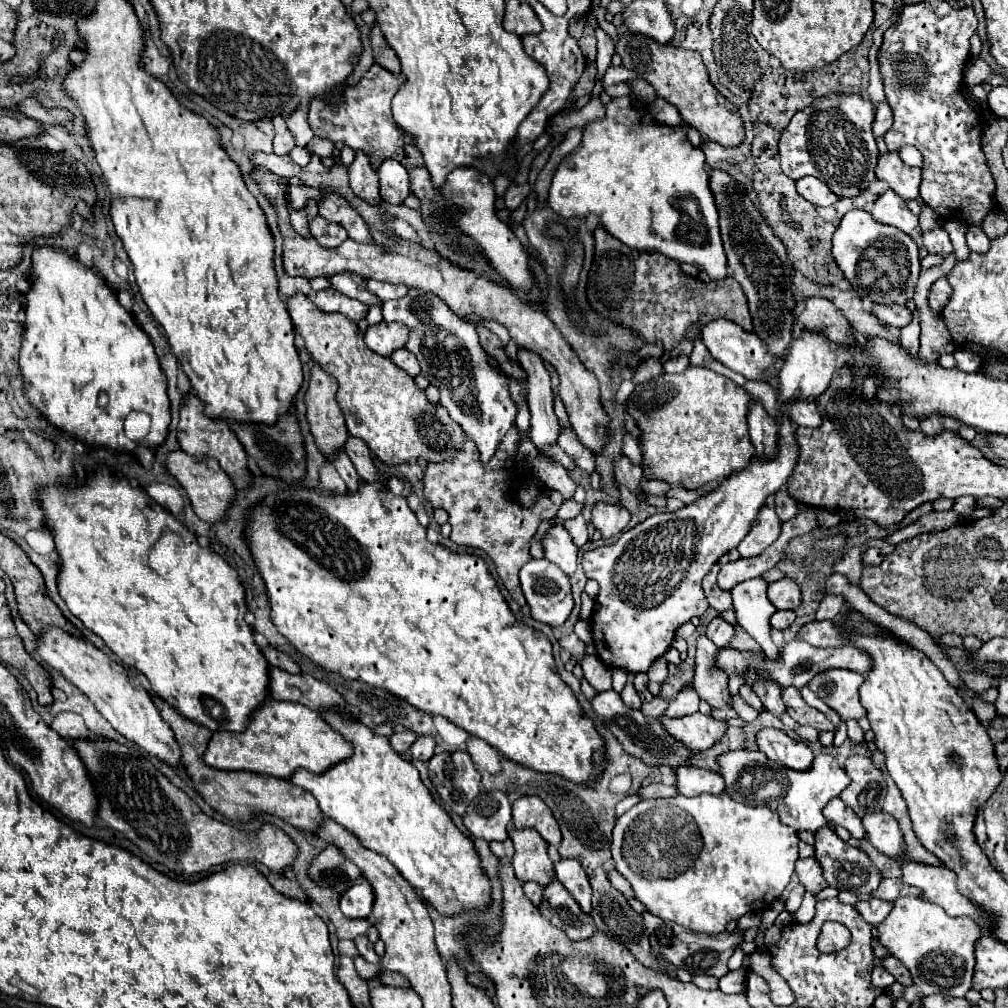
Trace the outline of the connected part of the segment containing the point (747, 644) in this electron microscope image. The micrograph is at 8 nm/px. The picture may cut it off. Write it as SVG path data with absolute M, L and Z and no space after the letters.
M735 626L737 628L737 634L733 636L733 640L731 640L731 646L733 648L737 648L737 650L751 650L751 652L761 652L761 646L743 630L743 628L739 628L739 626Z

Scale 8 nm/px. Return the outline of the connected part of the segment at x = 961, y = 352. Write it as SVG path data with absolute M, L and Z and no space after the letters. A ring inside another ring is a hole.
M965 348L958 349L953 354L957 367L964 372L977 372L981 363L980 357L971 352L971 350L965 350Z

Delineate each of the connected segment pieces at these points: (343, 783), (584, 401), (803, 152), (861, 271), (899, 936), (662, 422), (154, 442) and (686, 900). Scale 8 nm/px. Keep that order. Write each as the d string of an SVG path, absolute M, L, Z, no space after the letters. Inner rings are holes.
M319 710L319 716L351 742L353 754L323 774L295 770L289 782L311 792L321 812L351 830L365 848L391 860L417 894L441 914L451 916L461 910L487 906L491 886L481 870L475 846L453 824L449 814L435 804L431 792L419 778L419 770L391 748L387 736L375 734L361 720L351 722L351 718L335 714L335 710Z
M257 168L253 172L253 178L259 182L263 194L279 208L279 226L285 236L283 246L283 260L285 260L285 272L289 276L331 276L337 272L355 272L363 278L375 278L381 282L391 284L405 284L407 288L419 288L425 292L431 292L439 296L447 306L459 314L461 318L467 316L479 316L485 320L495 320L497 324L505 326L509 330L511 340L517 342L519 348L531 350L533 354L539 354L543 360L551 362L561 378L561 390L559 396L567 408L571 426L577 434L577 438L591 450L601 452L605 444L605 424L609 422L607 414L603 412L603 406L599 402L599 384L595 374L591 374L587 368L581 366L579 358L573 354L573 348L565 342L565 338L559 334L555 324L543 314L539 308L527 306L525 300L519 298L519 294L511 292L507 286L499 286L495 282L489 282L489 278L477 278L471 274L471 270L463 270L461 266L455 266L453 262L447 262L435 254L435 250L423 248L419 242L411 240L389 240L387 246L379 244L359 244L355 240L345 240L341 248L323 248L317 244L317 240L303 240L289 224L287 214L287 202L285 202L285 186L287 178L279 178L273 172L265 168Z
M831 94L817 98L811 106L799 110L781 134L779 156L783 172L793 180L799 180L803 176L815 176L821 182L825 182L839 198L859 196L863 190L867 190L871 182L875 182L875 164L879 150L875 144L875 136L871 132L873 122L875 122L875 106L859 94Z
M865 210L847 212L833 234L833 258L839 270L857 294L869 296L879 304L905 304L913 298L913 288L921 270L917 250L911 236L893 226L875 222Z
M915 896L897 898L893 902L891 914L875 928L877 940L887 948L891 956L903 962L907 970L911 972L913 984L905 990L905 996L903 996L907 1002L913 1002L919 996L931 996L931 994L947 994L947 998L963 998L967 990L971 988L971 976L973 976L973 966L975 966L973 944L981 938L981 934L983 932L979 924L975 924L971 918L965 918L965 916L953 918L945 914L941 906L933 906L931 902L915 898Z
M689 366L683 374L659 374L651 382L637 384L625 406L639 428L643 476L699 490L745 468L755 454L747 434L749 402L751 396L741 386L701 366Z
M41 246L41 248L35 248L33 256L31 256L31 264L33 264L33 274L35 274L35 280L31 284L31 290L27 290L25 294L25 334L23 334L23 346L21 346L21 354L19 354L19 366L21 366L21 374L23 374L23 380L25 380L25 392L27 392L27 398L31 400L31 404L43 414L47 416L47 420L57 426L59 430L65 430L69 432L73 438L77 440L83 440L83 442L89 442L89 444L101 444L101 446L107 446L111 450L121 450L121 452L131 452L135 446L147 446L147 448L157 448L159 444L163 444L163 438L167 436L169 432L169 422L171 422L171 414L169 414L169 398L167 398L167 380L165 380L165 374L161 372L159 368L159 360L157 360L157 354L155 354L155 348L149 340L149 336L139 328L139 324L135 322L133 314L127 312L115 292L101 280L101 276L97 276L91 268L87 268L85 264L81 264L77 260L77 256L69 256L65 250L61 248L53 248L53 246ZM131 412L142 412L151 416L151 432L149 432L145 438L140 441L133 441L125 436L123 432L123 420L125 416Z
M701 794L695 798L687 798L687 796L673 796L673 798L657 798L657 800L643 800L639 804L635 804L631 810L627 810L615 824L613 828L613 844L611 844L611 856L615 862L615 870L631 884L635 898L655 916L663 918L663 920L671 920L677 922L689 930L695 932L705 932L705 934L719 934L725 932L725 926L731 920L739 920L741 916L745 916L747 912L765 912L767 908L771 908L771 904L781 896L781 892L785 890L785 886L789 884L789 878L793 874L795 862L797 862L797 832L791 830L789 826L785 826L779 820L779 814L769 810L767 806L747 806L741 802L731 800L727 794Z

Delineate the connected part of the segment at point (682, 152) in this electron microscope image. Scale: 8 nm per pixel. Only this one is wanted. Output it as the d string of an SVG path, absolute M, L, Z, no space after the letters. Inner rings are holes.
M633 94L631 96L621 96L621 98L613 98L609 104L605 104L605 118L589 122L583 130L583 140L581 144L567 154L561 164L555 170L551 188L549 188L549 200L547 200L549 208L561 216L561 218L587 218L589 214L599 216L601 226L617 240L621 240L625 246L639 250L639 252L659 252L667 258L673 258L677 262L685 262L685 264L693 264L699 270L707 272L709 278L725 278L727 276L727 258L725 258L725 250L723 250L723 242L721 242L721 234L719 234L719 212L715 206L715 198L713 192L709 188L709 170L705 166L705 158L703 152L699 148L693 148L691 142L687 140L687 132L681 126L665 126L659 124L651 118L651 114L643 112L641 108L633 106Z

